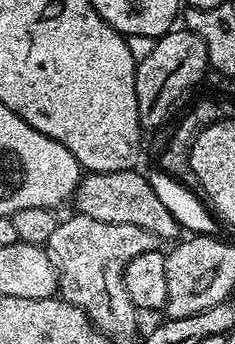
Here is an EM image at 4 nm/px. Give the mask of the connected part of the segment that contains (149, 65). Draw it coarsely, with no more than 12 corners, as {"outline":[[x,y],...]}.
{"outline":[[187,30],[159,37],[137,61],[141,127],[172,103],[209,68],[206,42]]}

